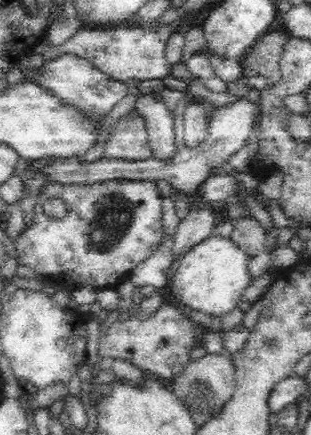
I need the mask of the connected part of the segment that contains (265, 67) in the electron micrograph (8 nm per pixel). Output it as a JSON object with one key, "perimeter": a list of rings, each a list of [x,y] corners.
{"perimeter":[[[271,32],[265,36],[259,37],[255,44],[252,45],[248,52],[243,52],[239,57],[239,63],[242,68],[243,83],[248,85],[248,91],[253,91],[253,89],[258,89],[259,91],[265,91],[269,87],[274,86],[280,78],[280,71],[278,69],[278,61],[280,58],[280,53],[282,51],[283,45],[289,38],[281,32]]]}

